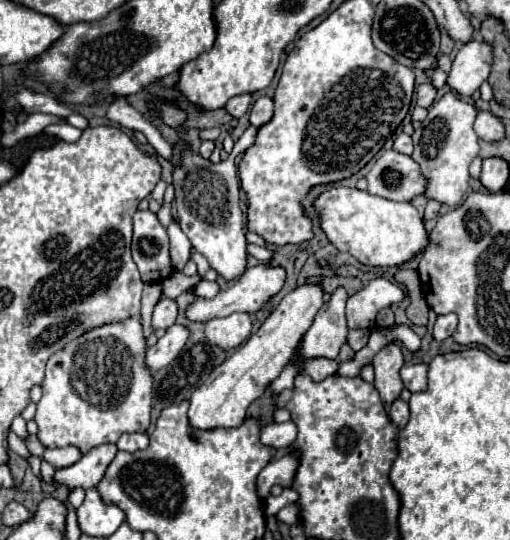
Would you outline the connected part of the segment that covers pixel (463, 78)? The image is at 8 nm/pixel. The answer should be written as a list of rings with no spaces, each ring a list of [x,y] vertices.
[[[469,41],[453,59],[447,85],[459,97],[471,97],[491,71],[491,45],[485,41]]]

